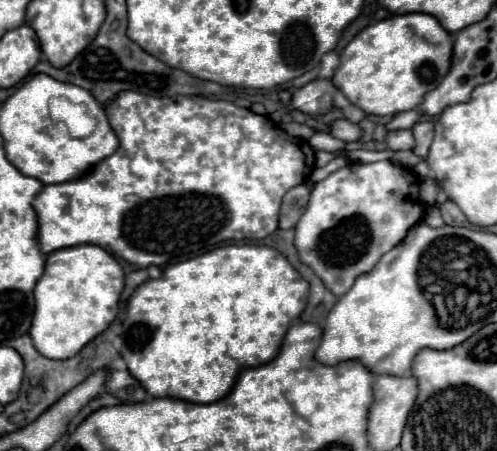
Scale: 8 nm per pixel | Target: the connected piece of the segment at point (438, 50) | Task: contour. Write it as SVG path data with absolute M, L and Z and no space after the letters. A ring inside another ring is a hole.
M428 14L390 16L366 26L342 50L340 66L334 70L334 86L366 114L394 116L414 110L422 104L424 94L448 72L452 56L452 36L440 28L438 20Z

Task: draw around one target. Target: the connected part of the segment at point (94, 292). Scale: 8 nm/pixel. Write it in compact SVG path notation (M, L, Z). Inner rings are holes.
M82 244L48 254L44 274L34 288L34 316L30 326L34 348L52 360L76 356L84 344L104 332L116 318L122 288L122 266L100 246Z

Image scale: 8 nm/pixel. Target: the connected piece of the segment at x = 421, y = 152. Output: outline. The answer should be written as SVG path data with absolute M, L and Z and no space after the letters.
M420 120L414 128L412 128L412 134L414 134L414 140L416 140L416 146L412 148L412 152L420 158L426 158L428 154L428 148L430 148L430 142L432 142L432 136L434 136L434 122L430 120Z

